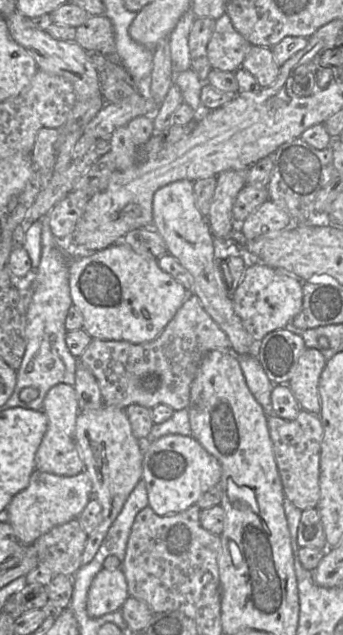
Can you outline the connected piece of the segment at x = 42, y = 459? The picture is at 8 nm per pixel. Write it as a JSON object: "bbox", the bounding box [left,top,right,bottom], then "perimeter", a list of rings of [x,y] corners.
{"bbox":[35,383,85,476],"perimeter":[[[60,383],[50,388],[43,401],[43,411],[48,418],[48,427],[35,455],[36,469],[60,476],[75,476],[85,471],[75,441],[76,419],[81,409],[74,386]]]}

